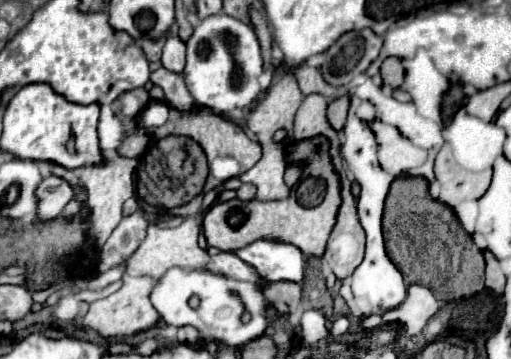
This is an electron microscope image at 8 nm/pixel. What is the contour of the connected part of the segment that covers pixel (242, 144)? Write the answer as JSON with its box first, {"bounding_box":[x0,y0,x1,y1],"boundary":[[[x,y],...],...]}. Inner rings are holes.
{"bounding_box":[160,106,262,172],"boundary":[[[196,106],[190,112],[182,112],[182,110],[172,108],[170,120],[168,120],[168,124],[164,128],[160,128],[160,134],[164,134],[164,136],[168,136],[168,134],[190,136],[192,140],[196,140],[204,148],[204,152],[208,156],[208,162],[212,162],[220,154],[230,154],[240,162],[242,172],[246,172],[246,168],[252,168],[258,162],[258,156],[262,156],[262,148],[258,148],[258,142],[248,138],[246,132],[238,124],[222,118],[220,114],[214,114],[206,106]]]}

